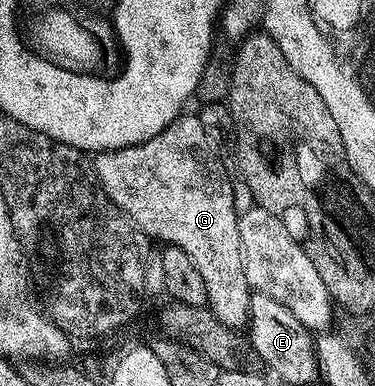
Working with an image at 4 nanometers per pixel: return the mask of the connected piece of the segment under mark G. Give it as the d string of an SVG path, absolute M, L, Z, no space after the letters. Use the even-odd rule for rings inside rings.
M182 113L163 133L151 141L123 149L100 152L92 160L93 171L101 188L113 204L125 214L143 234L158 244L178 247L195 261L195 269L203 273L207 285L207 306L223 321L223 325L241 329L249 322L249 296L251 288L243 273L243 253L239 245L239 225L234 208L232 185L234 180L225 172L209 144L210 132L205 130L196 114Z

